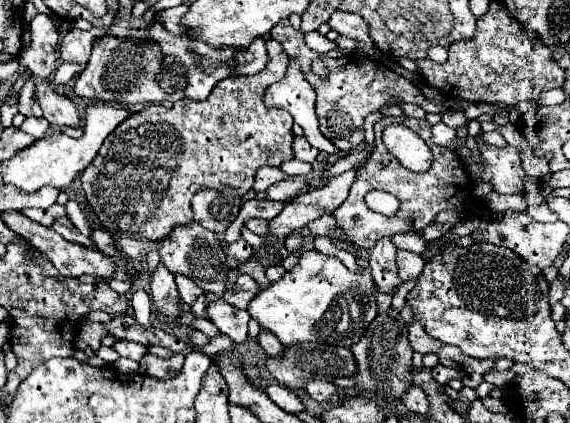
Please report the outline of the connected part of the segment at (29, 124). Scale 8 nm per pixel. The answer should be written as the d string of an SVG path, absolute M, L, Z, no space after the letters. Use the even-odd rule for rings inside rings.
M29 117L29 119L25 119L23 121L23 125L19 127L21 131L25 131L25 133L29 133L29 135L33 135L35 139L41 139L43 135L45 135L45 131L49 129L49 123L41 117L41 119L35 119L35 117Z

